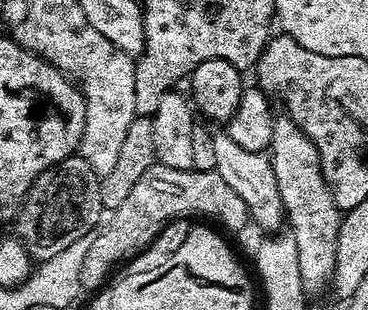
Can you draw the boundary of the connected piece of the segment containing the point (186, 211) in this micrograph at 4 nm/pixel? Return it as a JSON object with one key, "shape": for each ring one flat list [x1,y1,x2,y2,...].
{"shape":[[155,164,139,176,134,190,124,198,123,204,119,204,119,208,115,208,93,234,91,249,87,251,83,268,79,271,82,291,104,287,105,277,120,262,143,253,160,236,161,229,176,218,208,220,218,227,226,226,221,227,226,231,241,230,245,222,247,226,250,221,243,200,239,200,239,194,223,181,223,176,219,176,216,170,179,170]]}

